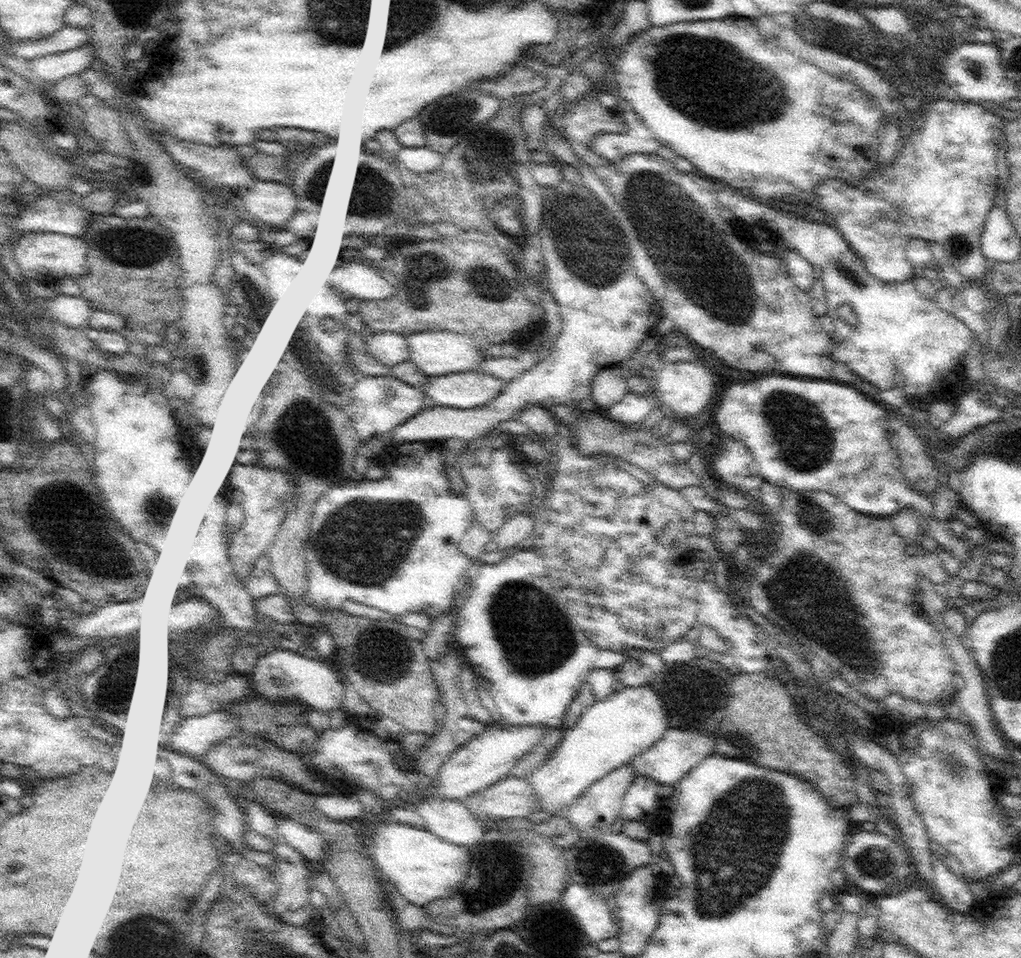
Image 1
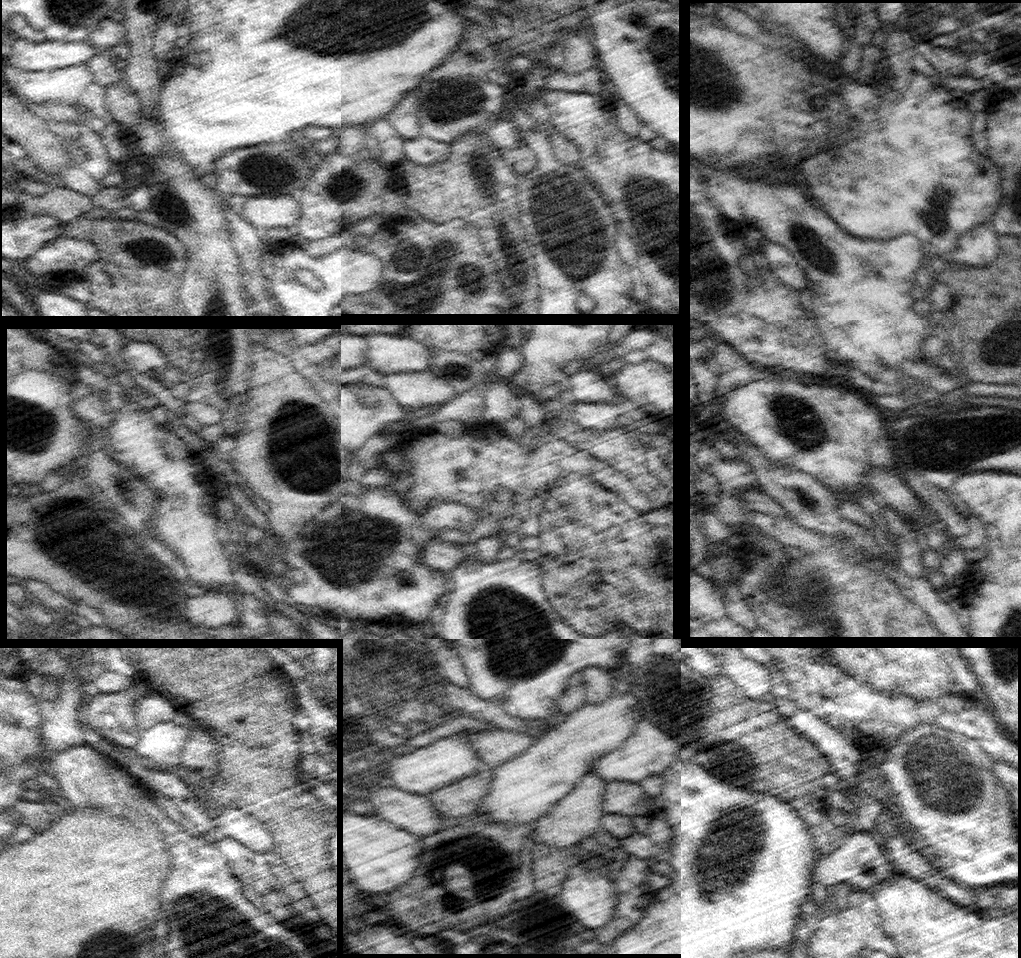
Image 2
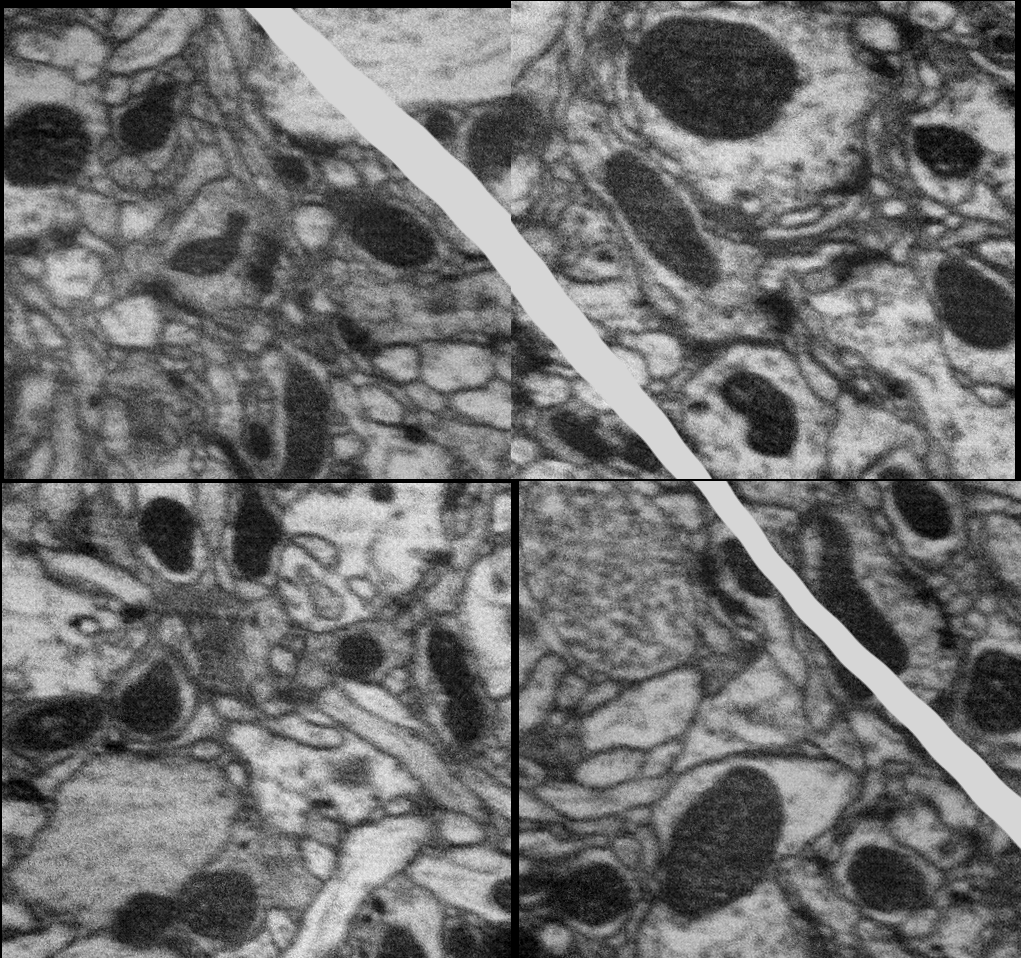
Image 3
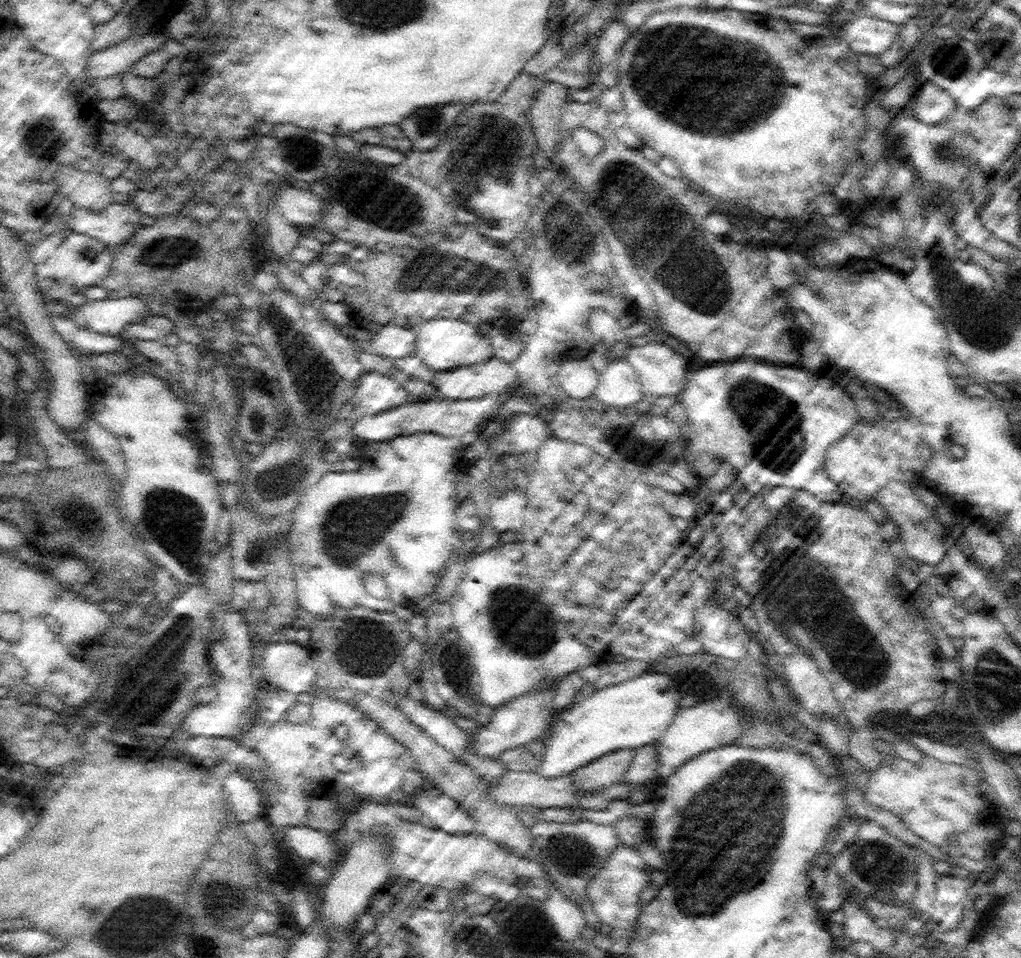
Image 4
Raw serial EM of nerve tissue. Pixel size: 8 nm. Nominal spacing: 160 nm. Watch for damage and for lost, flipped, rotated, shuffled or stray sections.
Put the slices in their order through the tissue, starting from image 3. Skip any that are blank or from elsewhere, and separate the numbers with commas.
3, 4, 1, 2

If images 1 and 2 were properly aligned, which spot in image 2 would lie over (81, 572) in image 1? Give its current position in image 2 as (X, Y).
(98, 585)

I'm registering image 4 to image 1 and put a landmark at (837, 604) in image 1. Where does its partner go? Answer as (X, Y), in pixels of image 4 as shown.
(826, 600)

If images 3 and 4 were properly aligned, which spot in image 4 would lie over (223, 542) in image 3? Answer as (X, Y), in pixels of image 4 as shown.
(228, 532)

